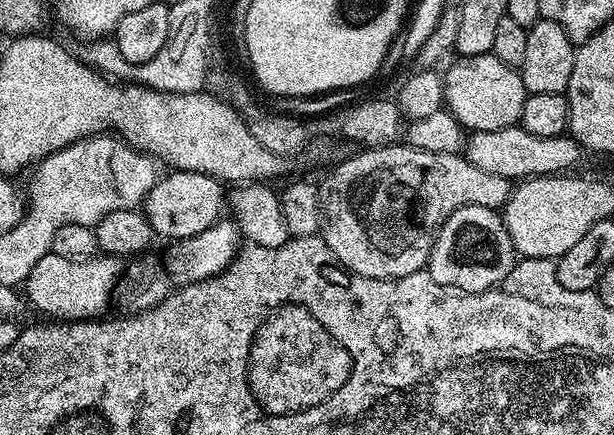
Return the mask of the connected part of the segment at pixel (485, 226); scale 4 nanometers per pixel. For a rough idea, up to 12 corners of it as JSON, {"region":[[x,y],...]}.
{"region":[[461,206],[440,224],[429,271],[484,292],[513,270],[503,217]]}

